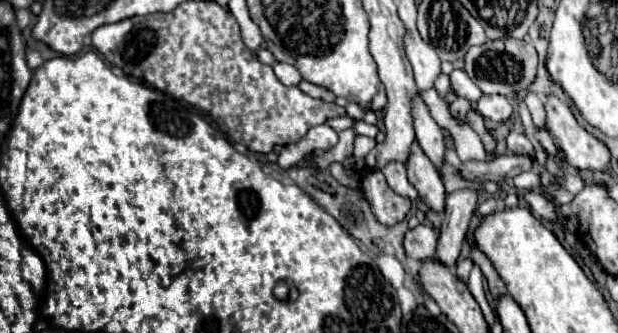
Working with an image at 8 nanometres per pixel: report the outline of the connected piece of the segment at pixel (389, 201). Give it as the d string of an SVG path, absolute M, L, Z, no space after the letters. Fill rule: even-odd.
M365 168L361 172L359 180L361 180L361 186L363 186L365 198L369 200L373 214L377 216L377 220L381 224L395 226L395 224L399 224L401 220L407 218L407 214L411 210L411 200L395 194L389 188L381 170Z

